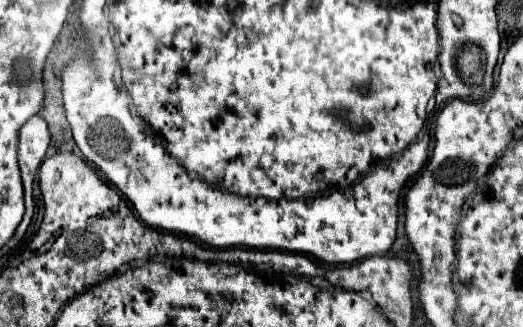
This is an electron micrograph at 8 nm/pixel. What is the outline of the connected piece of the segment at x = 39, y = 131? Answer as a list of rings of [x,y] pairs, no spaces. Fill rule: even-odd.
[[[32,116],[22,128],[18,136],[18,166],[22,172],[22,184],[24,184],[24,202],[26,202],[26,214],[24,220],[28,222],[34,212],[34,200],[32,200],[32,184],[34,176],[44,162],[46,150],[50,144],[48,126],[40,116]]]

